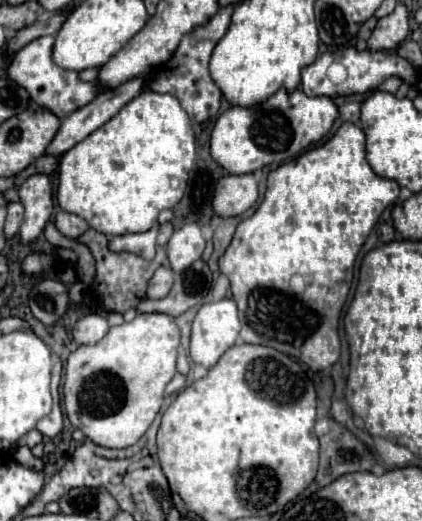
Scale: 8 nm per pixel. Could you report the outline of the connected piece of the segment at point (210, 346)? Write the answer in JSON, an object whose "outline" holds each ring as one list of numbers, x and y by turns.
{"outline":[[230,298,204,304,190,334,190,356,196,364,210,368,234,344,240,344,242,323,236,304]]}

